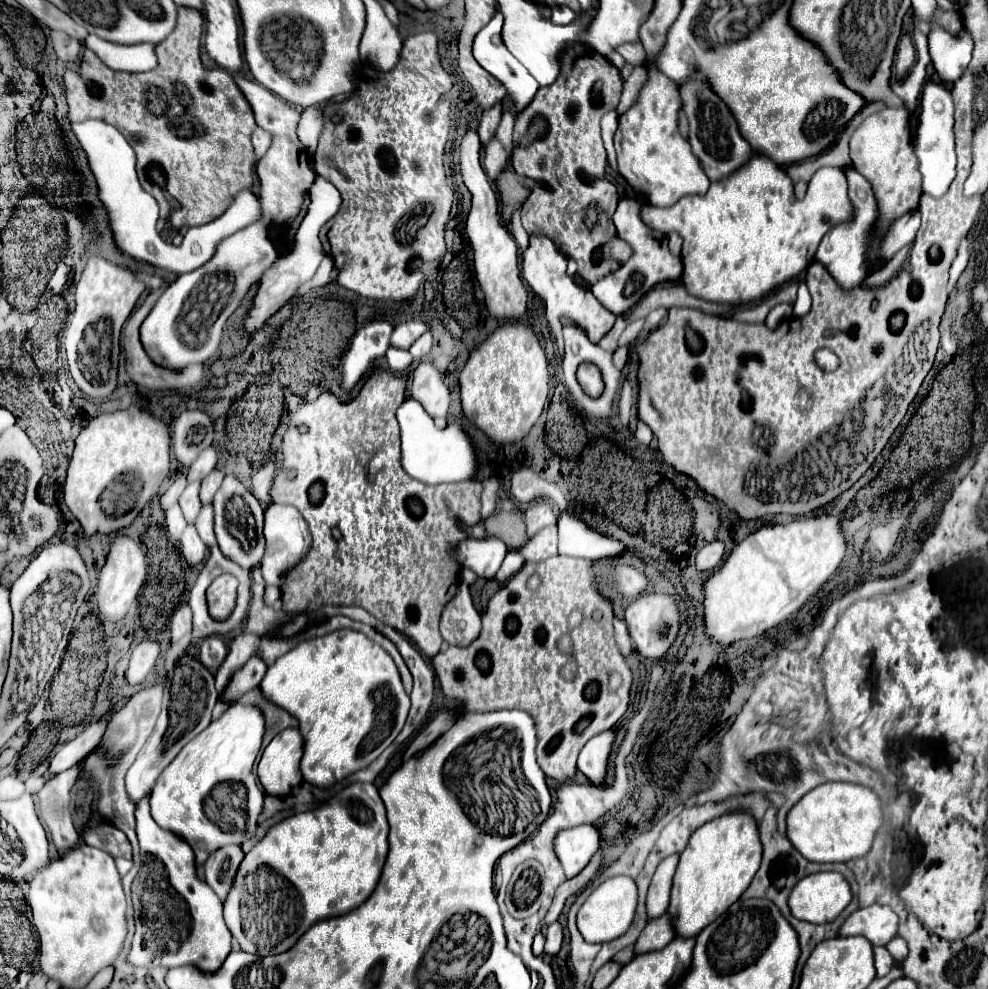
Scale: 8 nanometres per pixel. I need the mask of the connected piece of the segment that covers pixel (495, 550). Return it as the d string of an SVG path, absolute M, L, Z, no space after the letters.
M468 537L460 541L460 545L456 545L456 559L460 561L460 565L484 579L492 579L496 575L506 553L508 553L506 545L496 537L488 539Z

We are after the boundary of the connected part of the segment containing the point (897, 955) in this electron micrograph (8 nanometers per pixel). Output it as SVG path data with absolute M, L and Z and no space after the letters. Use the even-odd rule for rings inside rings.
M894 937L894 941L888 941L886 949L888 949L888 953L894 957L896 963L900 963L900 961L908 955L908 947L906 947L906 943L902 941L902 937Z

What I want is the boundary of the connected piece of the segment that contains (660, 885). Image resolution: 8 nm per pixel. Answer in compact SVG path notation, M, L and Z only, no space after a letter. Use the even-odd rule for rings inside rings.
M678 855L666 857L658 865L658 869L656 869L656 873L654 873L652 881L650 881L650 889L648 889L648 897L646 897L648 921L652 921L652 919L656 919L656 917L660 917L660 915L666 913L676 865L678 865Z

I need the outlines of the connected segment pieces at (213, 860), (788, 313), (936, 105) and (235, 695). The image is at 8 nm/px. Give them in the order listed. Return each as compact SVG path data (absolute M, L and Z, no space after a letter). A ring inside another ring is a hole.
M228 845L212 853L212 857L206 861L206 883L214 889L214 893L220 897L220 901L226 899L228 891L232 889L234 875L238 871L240 861L244 859L244 853L238 845Z
M780 303L780 305L776 305L776 307L768 313L768 317L766 317L766 325L768 325L770 329L776 329L776 327L780 325L780 321L790 319L790 317L792 317L792 305Z
M928 83L924 87L920 105L922 105L920 113L924 113L924 117L920 117L920 123L916 129L914 149L916 149L916 157L920 161L920 171L924 175L922 189L924 189L924 193L928 193L932 197L942 197L956 177L955 136L953 131L955 108L952 93L944 85Z
M250 657L248 663L238 673L234 673L230 685L224 691L222 701L226 701L226 703L238 701L246 691L258 687L260 681L264 679L264 675L266 675L266 663L260 657Z

